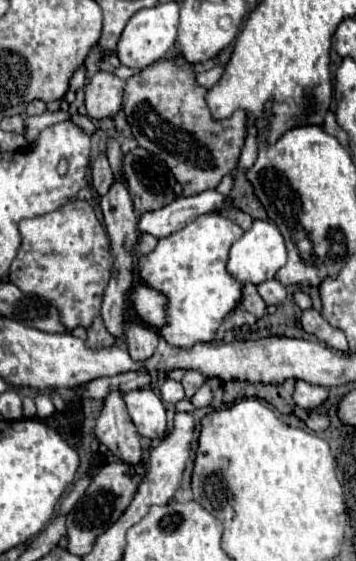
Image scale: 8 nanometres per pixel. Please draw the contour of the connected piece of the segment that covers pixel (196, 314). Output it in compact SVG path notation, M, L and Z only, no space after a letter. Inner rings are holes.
M208 212L168 238L158 240L156 250L138 260L138 274L144 284L168 298L166 324L160 328L168 344L192 348L192 344L210 342L226 314L238 306L244 286L228 272L226 264L230 246L242 234L242 228L232 220L222 218L218 212Z

